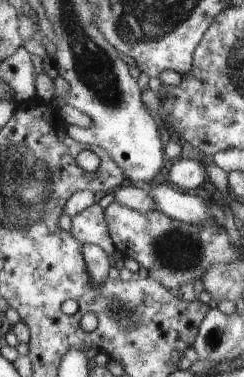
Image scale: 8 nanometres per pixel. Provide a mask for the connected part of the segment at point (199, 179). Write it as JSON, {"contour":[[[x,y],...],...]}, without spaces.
{"contour":[[[187,150],[173,160],[168,170],[170,185],[184,192],[196,190],[200,185],[208,185],[208,177],[199,156]]]}

